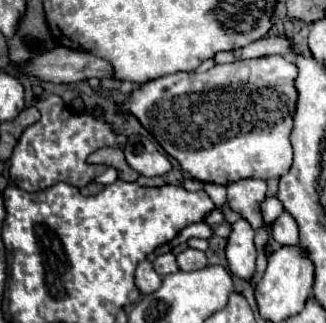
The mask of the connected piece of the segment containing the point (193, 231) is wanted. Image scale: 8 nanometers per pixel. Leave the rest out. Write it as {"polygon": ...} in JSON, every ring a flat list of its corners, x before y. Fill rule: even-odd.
{"polygon":[[201,221,201,223,197,223,197,225,189,225,189,227,185,227,185,229,175,237,173,245,181,245,181,243,185,243,189,237,201,237,201,239,207,239,209,235,211,235,211,229]]}

